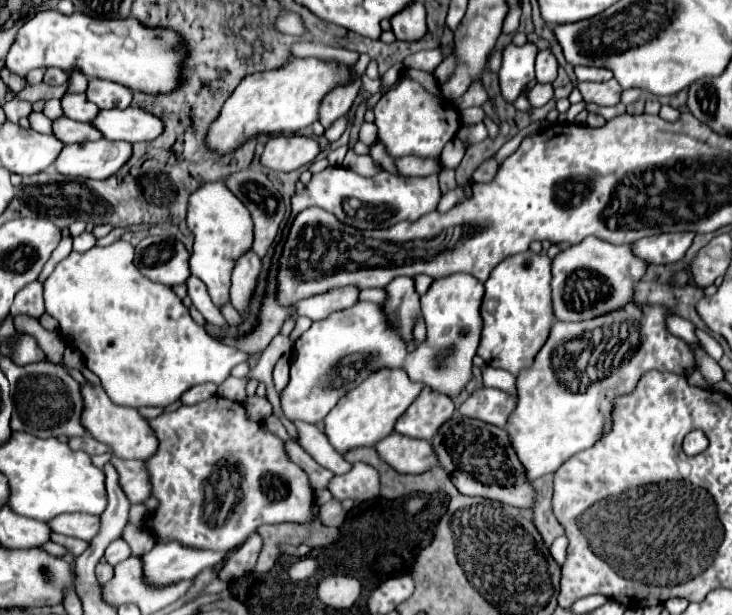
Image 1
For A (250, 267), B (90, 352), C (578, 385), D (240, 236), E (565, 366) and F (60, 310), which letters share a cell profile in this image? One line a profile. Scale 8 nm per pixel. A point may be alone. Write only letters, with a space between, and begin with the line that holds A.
A
B F
C E
D

